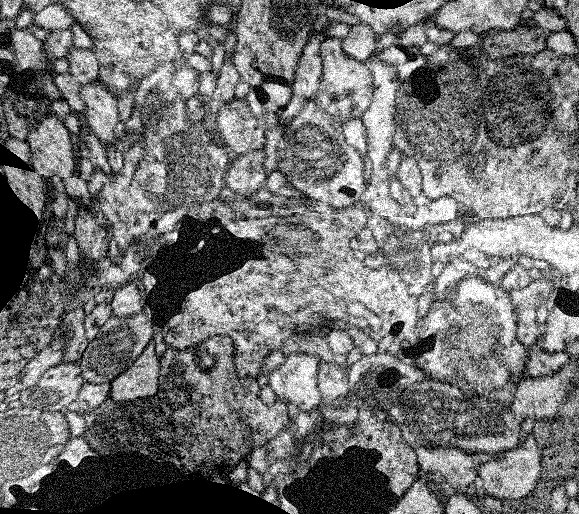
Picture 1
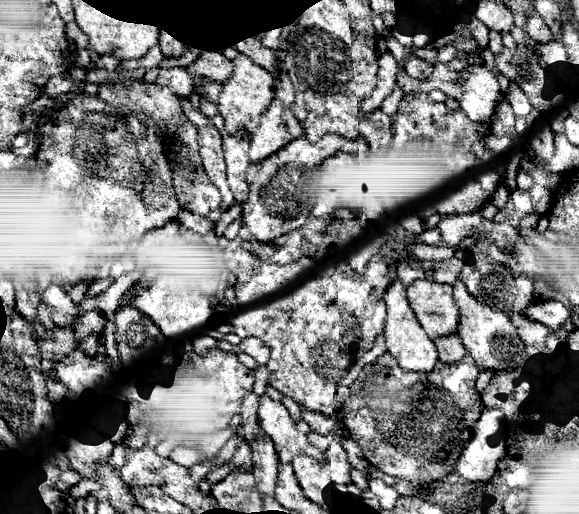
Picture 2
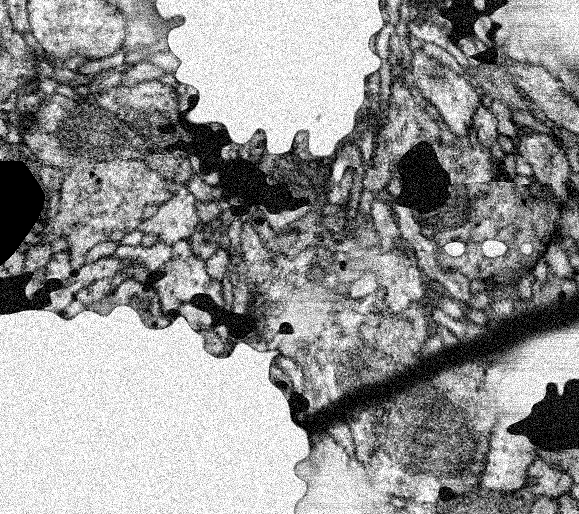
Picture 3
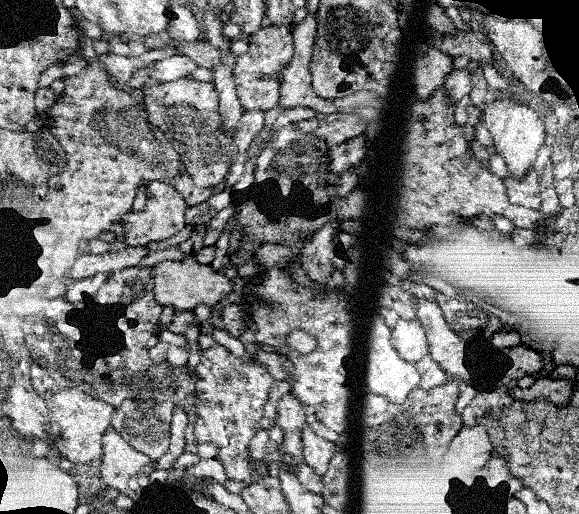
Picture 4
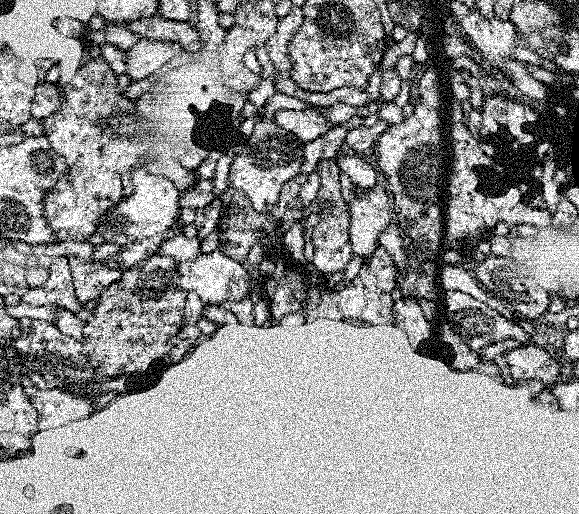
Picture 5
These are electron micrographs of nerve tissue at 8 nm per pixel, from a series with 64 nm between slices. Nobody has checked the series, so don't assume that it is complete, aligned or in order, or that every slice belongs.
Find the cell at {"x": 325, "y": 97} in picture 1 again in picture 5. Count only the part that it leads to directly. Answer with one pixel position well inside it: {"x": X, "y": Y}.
{"x": 256, "y": 23}

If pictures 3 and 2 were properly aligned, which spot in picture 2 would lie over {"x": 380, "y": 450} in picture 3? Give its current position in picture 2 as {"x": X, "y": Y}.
{"x": 377, "y": 433}

